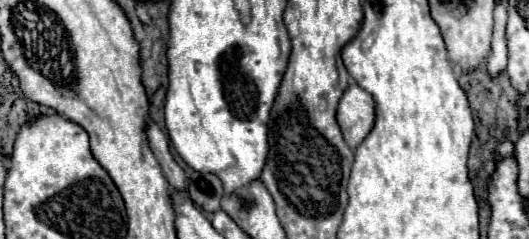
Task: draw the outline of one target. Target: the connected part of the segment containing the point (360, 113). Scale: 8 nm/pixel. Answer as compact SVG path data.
M350 83L344 95L340 97L336 109L336 121L342 129L346 145L350 149L356 149L356 145L360 145L360 141L370 133L374 125L372 95L360 89L356 83Z

